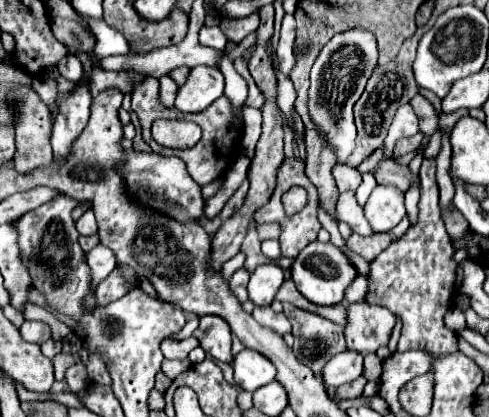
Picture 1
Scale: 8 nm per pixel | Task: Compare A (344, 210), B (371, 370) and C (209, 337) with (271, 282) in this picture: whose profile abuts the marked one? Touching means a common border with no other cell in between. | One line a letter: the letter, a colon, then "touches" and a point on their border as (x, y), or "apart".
A: apart
B: apart
C: apart

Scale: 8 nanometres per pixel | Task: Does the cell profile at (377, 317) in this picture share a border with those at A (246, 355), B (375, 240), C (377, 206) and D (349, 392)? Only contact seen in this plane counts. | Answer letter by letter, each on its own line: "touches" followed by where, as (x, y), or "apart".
A: apart
B: apart
C: apart
D: apart

